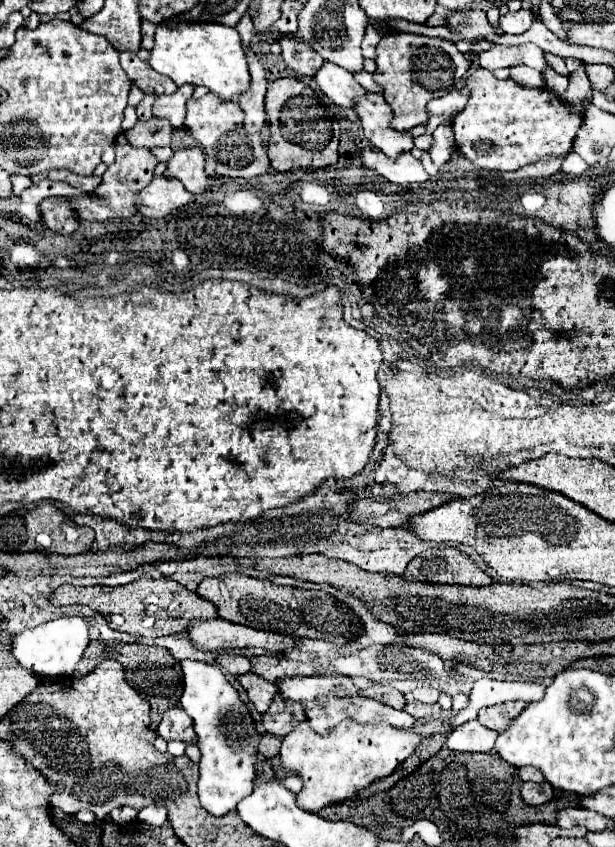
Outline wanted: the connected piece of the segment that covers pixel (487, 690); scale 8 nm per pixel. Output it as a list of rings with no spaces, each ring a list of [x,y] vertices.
[[[481,678],[475,682],[475,688],[471,690],[471,700],[465,710],[459,714],[453,714],[453,710],[441,710],[435,714],[435,718],[451,718],[451,724],[461,726],[473,718],[477,718],[477,712],[483,706],[495,706],[509,700],[523,700],[525,704],[531,704],[535,700],[541,700],[545,696],[545,684],[537,682],[499,682],[491,678]]]

